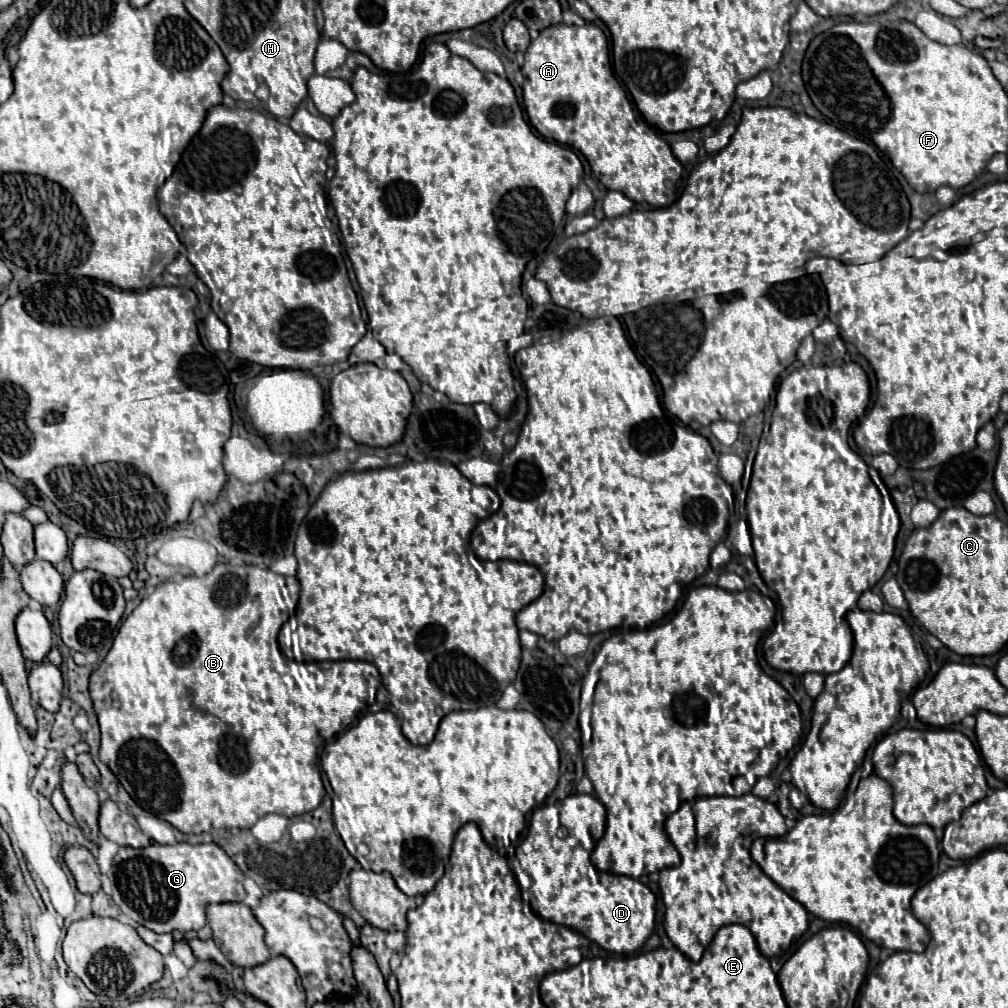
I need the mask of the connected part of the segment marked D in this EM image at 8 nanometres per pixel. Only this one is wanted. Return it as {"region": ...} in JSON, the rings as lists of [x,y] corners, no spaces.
{"region":[[[574,793],[568,795],[564,801],[556,801],[554,805],[542,805],[534,809],[528,835],[516,847],[512,871],[516,875],[523,901],[542,919],[566,925],[582,933],[584,937],[596,941],[602,949],[610,953],[634,953],[654,932],[656,911],[659,909],[657,898],[640,881],[626,875],[614,875],[608,871],[598,870],[590,863],[590,855],[597,841],[602,839],[604,829],[606,807],[602,807],[600,799],[594,795]]]}

